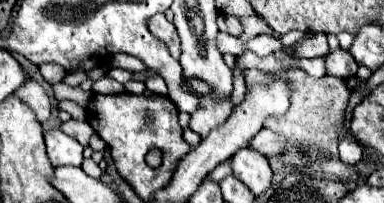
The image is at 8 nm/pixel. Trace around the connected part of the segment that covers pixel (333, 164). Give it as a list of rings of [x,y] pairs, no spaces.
[[[291,70],[289,72],[289,110],[283,116],[271,116],[265,120],[265,126],[273,132],[279,132],[285,136],[287,152],[295,152],[293,156],[281,156],[287,166],[293,166],[297,170],[309,168],[313,172],[323,172],[331,176],[339,176],[345,180],[359,180],[359,172],[355,166],[347,166],[339,160],[337,144],[339,144],[339,124],[345,120],[347,104],[351,90],[345,86],[341,78],[323,76],[323,78],[311,78],[303,70]]]

